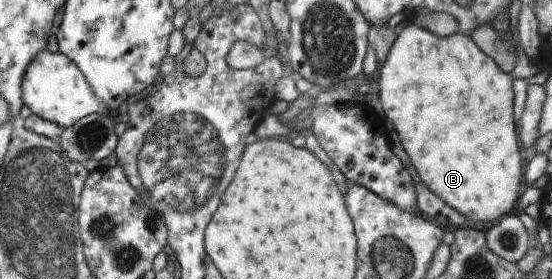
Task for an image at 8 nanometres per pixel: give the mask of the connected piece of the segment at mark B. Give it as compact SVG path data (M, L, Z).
M415 22L397 35L378 69L377 95L421 182L472 223L490 223L502 215L508 216L519 198L518 190L522 183L511 75L500 70L499 65L472 41L471 36L458 31L448 37L438 37Z

